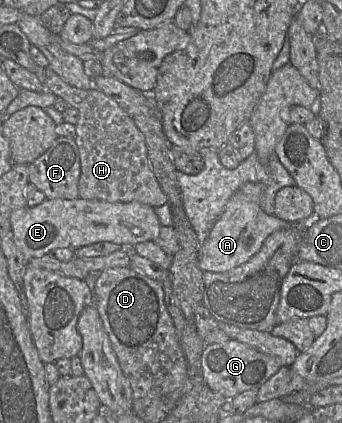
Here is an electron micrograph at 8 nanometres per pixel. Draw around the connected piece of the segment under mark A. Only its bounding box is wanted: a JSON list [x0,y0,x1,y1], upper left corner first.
[198,182,291,272]

